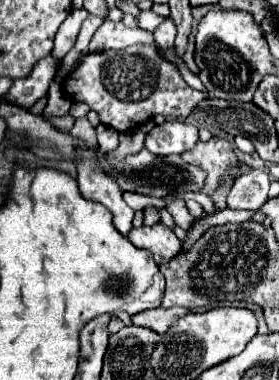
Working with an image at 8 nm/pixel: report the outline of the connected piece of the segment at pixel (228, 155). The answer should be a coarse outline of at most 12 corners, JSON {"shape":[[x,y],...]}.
{"shape":[[221,136],[199,142],[181,158],[207,172],[203,194],[211,196],[227,166],[251,168],[235,156],[233,144]]}

